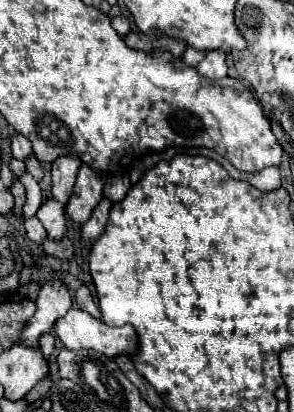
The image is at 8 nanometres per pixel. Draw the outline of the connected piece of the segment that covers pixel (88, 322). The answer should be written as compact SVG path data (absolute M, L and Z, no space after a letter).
M69 309L63 319L55 321L53 331L71 351L95 349L107 357L115 357L137 347L137 333L131 325L109 327L81 309Z

